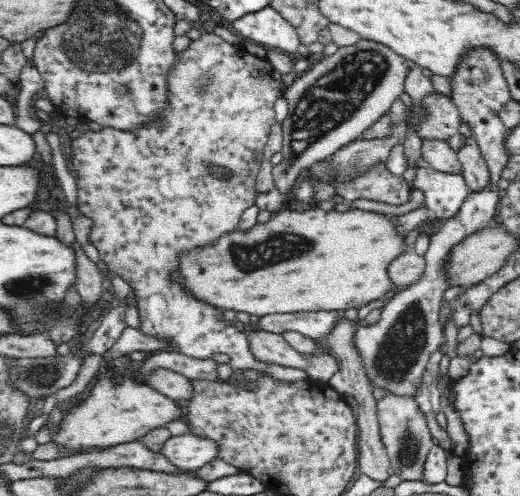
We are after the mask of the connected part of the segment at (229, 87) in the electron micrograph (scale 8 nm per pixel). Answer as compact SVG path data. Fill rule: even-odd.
M204 33L199 40L193 40L191 42L188 50L179 52L177 55L179 62L177 65L174 65L173 69L169 72L170 103L168 103L168 110L164 112L164 115L166 115L166 124L164 124L160 130L159 128L140 128L140 130L136 130L136 132L121 132L120 130L105 127L102 132L91 131L87 134L83 134L83 136L80 136L77 140L72 140L72 152L74 155L72 156L72 162L69 167L78 173L78 177L75 179L77 188L75 207L78 214L87 216L93 220L93 224L90 226L89 241L100 250L99 254L100 258L102 258L102 262L106 262L108 270L110 270L114 276L120 277L130 286L132 295L134 295L134 299L136 299L138 318L140 320L140 324L136 329L138 329L140 333L150 337L170 339L168 348L162 348L161 350L176 351L187 357L200 360L210 359L213 354L228 354L231 358L232 368L246 369L248 373L255 377L264 378L264 376L267 376L267 378L272 378L275 382L282 382L283 384L294 384L294 382L309 380L306 372L300 369L258 360L255 354L250 350L250 343L246 332L238 322L225 319L222 310L218 310L218 308L214 308L214 306L210 306L210 304L206 304L206 302L202 302L202 300L196 300L190 292L186 292L184 284L172 280L172 274L178 270L178 256L180 256L180 252L190 252L190 250L200 248L200 246L210 246L210 244L214 244L222 234L228 234L228 232L238 230L240 216L244 214L244 210L248 210L250 206L255 205L256 197L258 196L255 185L256 178L261 168L263 151L265 150L272 126L277 122L274 112L274 103L281 96L282 92L281 74L274 69L274 66L272 66L267 58L253 55L245 50L245 48L230 45L215 33ZM211 165L228 169L228 171L232 173L230 178L228 178L228 180L217 180L213 178L213 174L211 174L211 170L209 170Z

